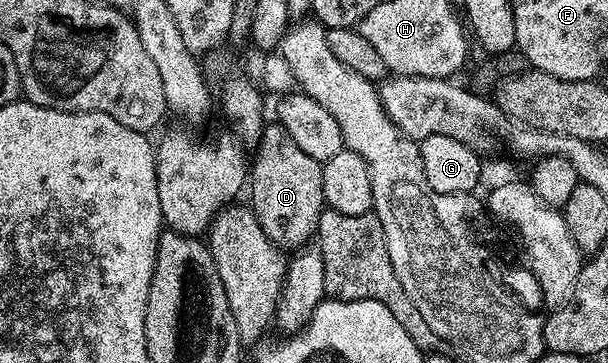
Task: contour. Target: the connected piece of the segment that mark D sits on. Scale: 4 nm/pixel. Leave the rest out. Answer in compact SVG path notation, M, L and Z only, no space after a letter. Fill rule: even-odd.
M267 123L254 150L255 161L249 165L249 207L261 223L261 231L279 249L302 249L318 234L319 220L325 208L323 200L323 166L313 155L305 155L297 142L278 123Z

